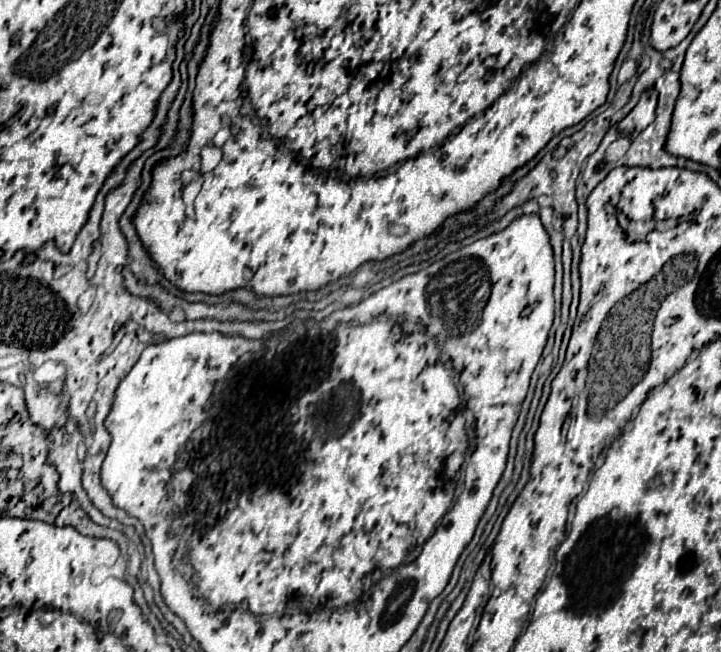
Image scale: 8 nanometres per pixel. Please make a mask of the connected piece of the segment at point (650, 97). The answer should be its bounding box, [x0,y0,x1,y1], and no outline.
[617,88,657,134]

